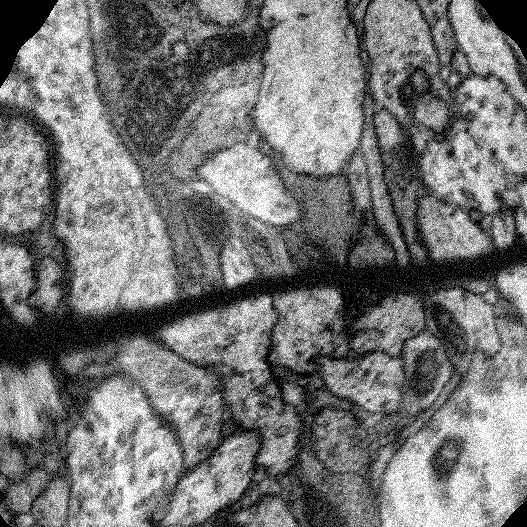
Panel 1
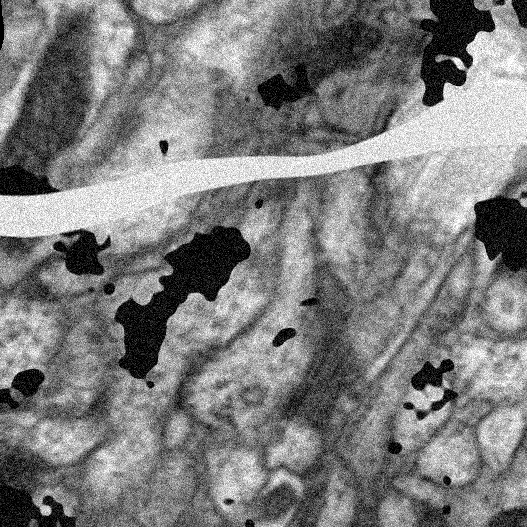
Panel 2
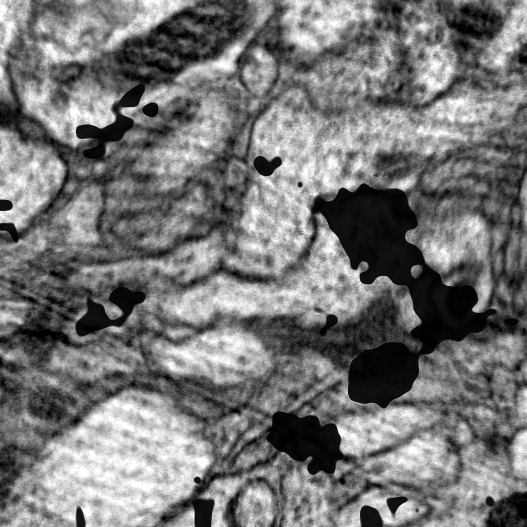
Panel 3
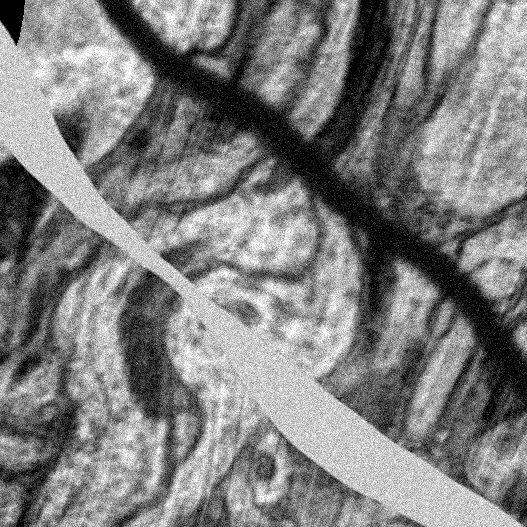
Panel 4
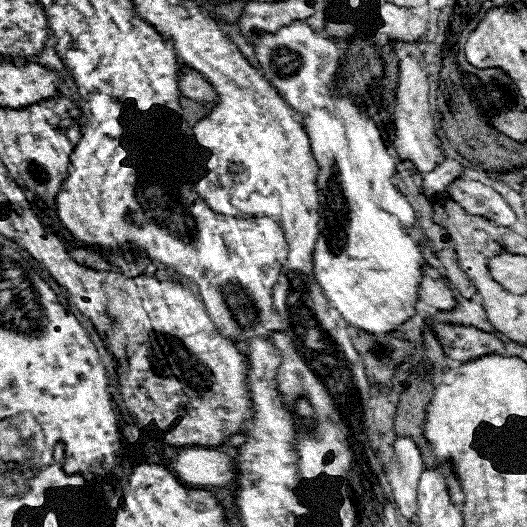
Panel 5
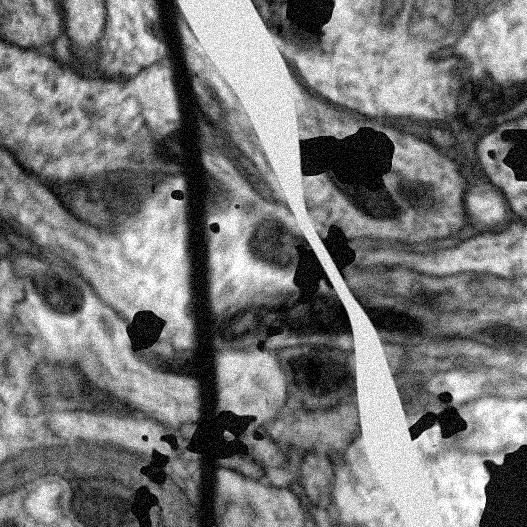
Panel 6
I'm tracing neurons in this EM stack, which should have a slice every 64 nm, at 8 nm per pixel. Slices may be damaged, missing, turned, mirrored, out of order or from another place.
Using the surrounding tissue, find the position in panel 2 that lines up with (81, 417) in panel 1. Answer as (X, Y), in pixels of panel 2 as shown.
(18, 294)

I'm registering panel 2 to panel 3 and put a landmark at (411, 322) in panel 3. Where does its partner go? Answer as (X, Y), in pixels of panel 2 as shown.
(307, 444)

